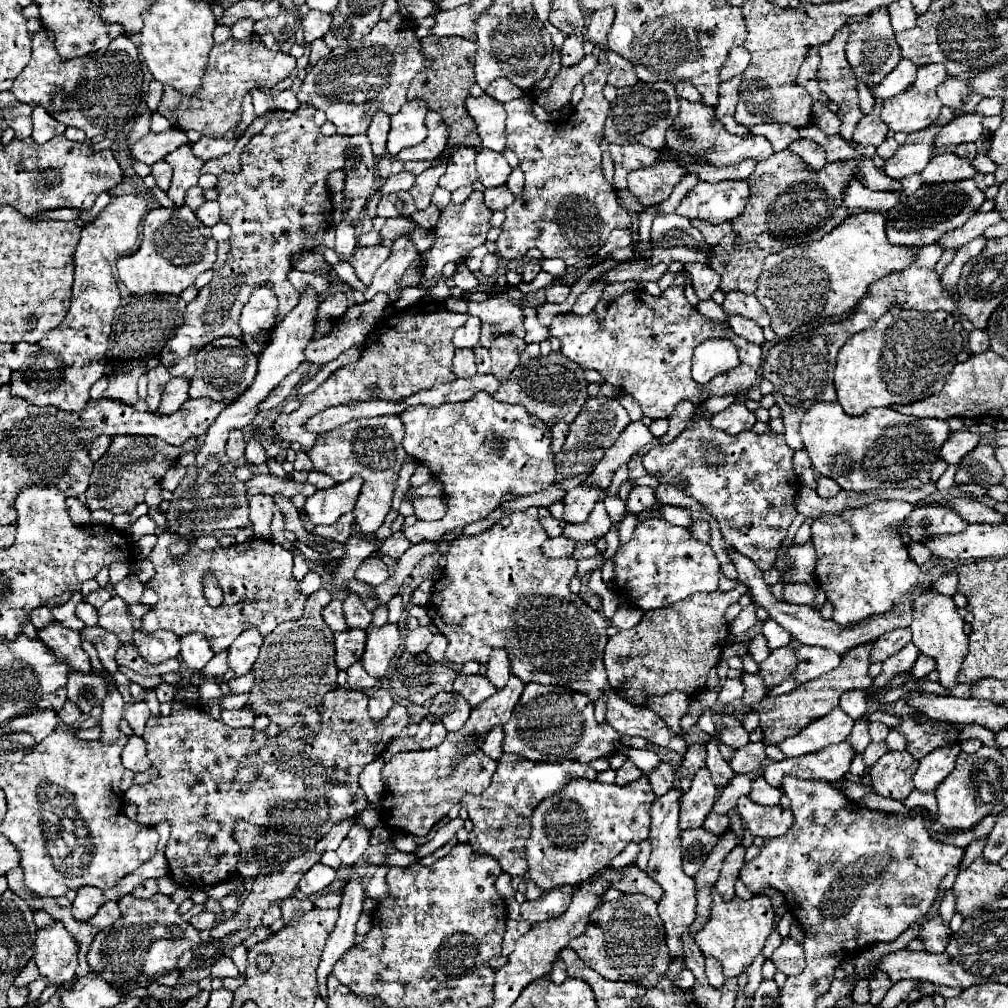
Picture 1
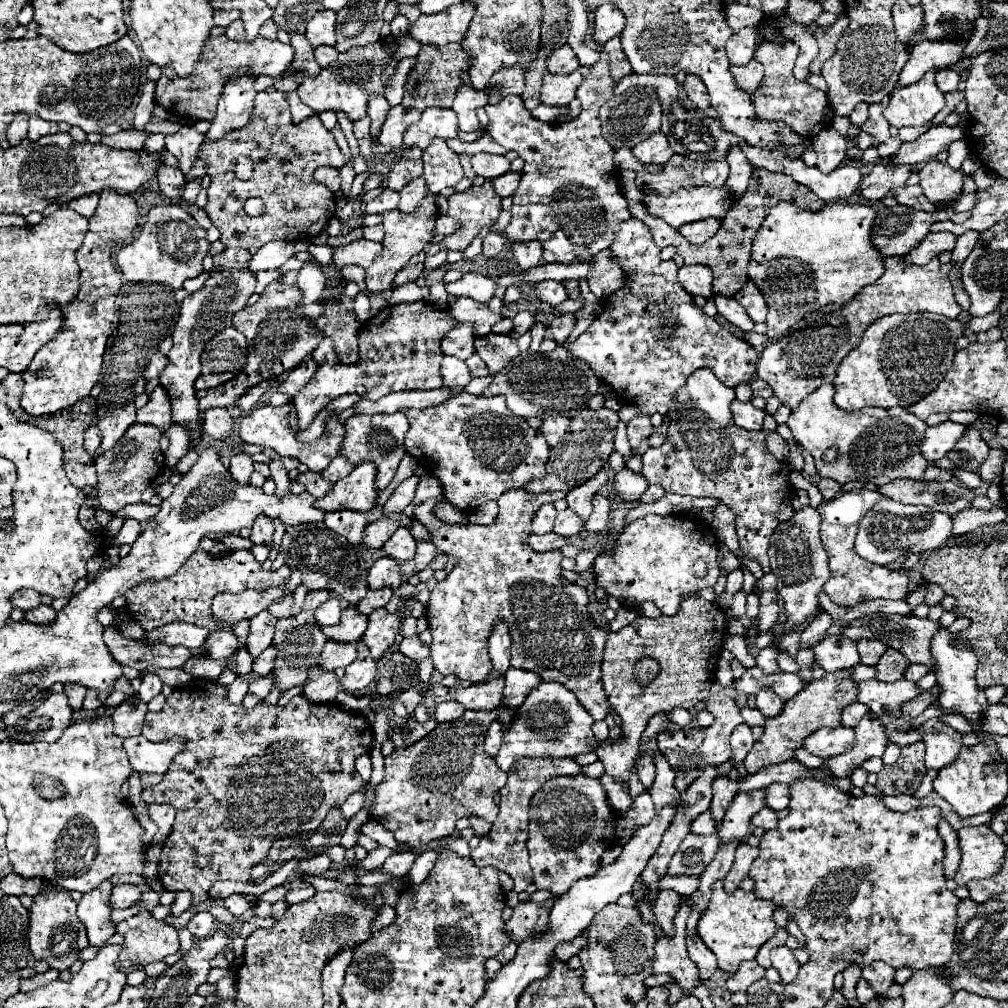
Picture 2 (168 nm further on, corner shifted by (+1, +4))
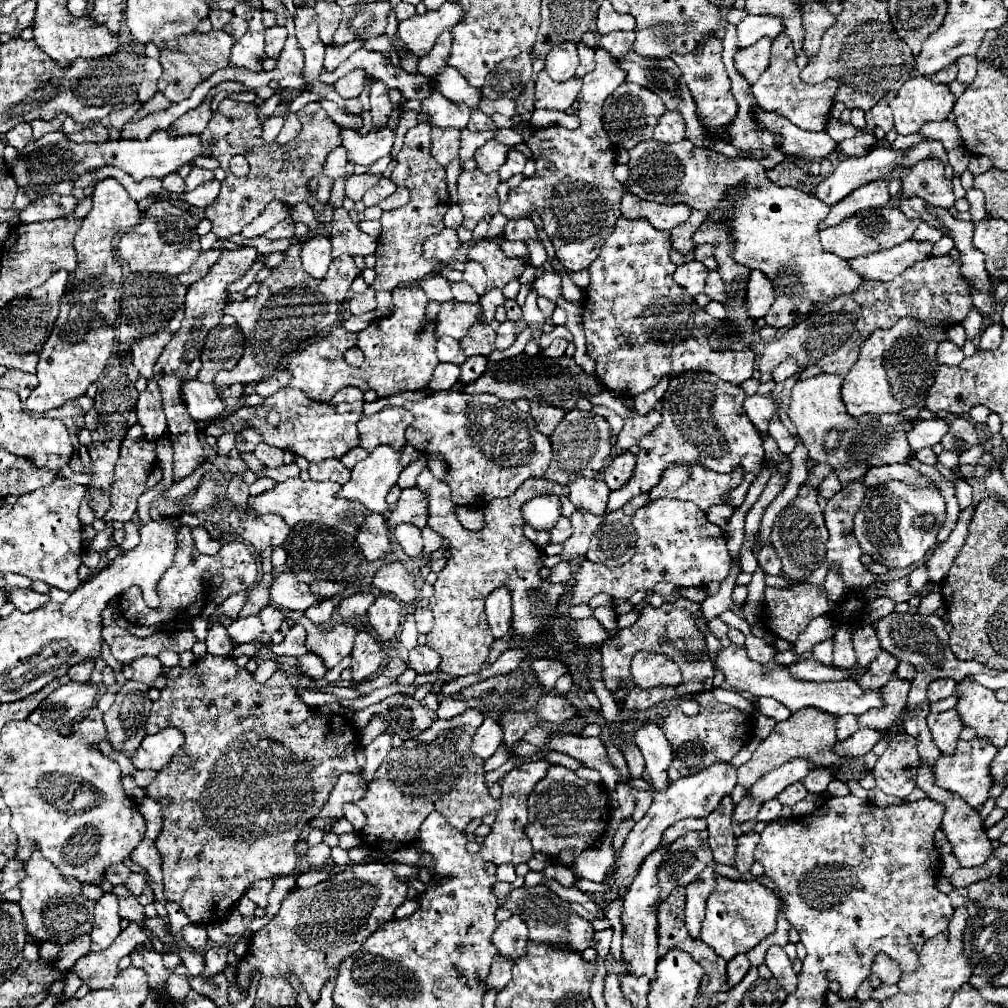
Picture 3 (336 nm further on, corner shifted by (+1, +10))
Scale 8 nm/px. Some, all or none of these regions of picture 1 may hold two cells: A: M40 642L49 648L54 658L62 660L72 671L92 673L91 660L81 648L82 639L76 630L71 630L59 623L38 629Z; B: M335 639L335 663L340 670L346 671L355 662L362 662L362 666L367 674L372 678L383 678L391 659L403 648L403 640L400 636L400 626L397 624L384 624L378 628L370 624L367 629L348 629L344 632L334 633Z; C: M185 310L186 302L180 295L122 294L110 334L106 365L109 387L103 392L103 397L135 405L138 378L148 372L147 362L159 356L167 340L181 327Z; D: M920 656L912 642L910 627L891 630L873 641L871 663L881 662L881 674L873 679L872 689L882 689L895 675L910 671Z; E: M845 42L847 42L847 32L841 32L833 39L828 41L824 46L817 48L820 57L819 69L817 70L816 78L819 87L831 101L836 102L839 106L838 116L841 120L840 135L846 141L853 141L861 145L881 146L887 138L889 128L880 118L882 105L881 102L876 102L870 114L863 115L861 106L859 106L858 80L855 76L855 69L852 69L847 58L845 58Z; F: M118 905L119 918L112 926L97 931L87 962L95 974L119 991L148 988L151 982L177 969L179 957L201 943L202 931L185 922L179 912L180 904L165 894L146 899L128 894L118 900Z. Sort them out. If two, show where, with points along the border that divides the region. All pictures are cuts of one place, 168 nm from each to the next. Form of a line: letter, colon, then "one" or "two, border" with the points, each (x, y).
A: one
B: two, border (366, 629), (366, 643), (360, 661)
C: one
D: two, border (911, 642), (909, 641), (882, 663)
E: two, border (864, 115), (854, 126), (851, 135), (852, 140)
F: one

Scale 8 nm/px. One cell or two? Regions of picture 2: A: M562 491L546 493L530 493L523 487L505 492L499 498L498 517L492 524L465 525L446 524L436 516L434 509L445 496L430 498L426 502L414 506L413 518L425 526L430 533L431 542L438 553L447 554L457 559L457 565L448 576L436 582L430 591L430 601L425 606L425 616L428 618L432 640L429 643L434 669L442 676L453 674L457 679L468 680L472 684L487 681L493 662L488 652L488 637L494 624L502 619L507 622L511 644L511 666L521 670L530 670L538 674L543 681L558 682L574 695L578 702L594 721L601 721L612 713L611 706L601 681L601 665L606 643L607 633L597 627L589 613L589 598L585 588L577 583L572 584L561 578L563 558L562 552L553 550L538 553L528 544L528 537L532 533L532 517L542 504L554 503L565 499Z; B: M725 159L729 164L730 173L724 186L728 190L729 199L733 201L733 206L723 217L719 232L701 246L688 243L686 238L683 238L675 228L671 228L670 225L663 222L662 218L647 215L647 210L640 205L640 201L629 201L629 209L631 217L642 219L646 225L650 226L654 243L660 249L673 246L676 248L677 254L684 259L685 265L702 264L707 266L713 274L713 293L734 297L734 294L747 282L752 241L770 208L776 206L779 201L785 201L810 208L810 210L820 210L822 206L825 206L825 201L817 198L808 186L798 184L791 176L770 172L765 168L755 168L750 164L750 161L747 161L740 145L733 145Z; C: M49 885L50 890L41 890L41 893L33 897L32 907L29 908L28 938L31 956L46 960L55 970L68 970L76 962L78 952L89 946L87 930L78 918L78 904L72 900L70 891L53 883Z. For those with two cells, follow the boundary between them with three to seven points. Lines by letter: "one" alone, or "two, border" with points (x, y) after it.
A: one
B: two, border (755, 168), (750, 174), (747, 187), (742, 196), (733, 201)
C: one

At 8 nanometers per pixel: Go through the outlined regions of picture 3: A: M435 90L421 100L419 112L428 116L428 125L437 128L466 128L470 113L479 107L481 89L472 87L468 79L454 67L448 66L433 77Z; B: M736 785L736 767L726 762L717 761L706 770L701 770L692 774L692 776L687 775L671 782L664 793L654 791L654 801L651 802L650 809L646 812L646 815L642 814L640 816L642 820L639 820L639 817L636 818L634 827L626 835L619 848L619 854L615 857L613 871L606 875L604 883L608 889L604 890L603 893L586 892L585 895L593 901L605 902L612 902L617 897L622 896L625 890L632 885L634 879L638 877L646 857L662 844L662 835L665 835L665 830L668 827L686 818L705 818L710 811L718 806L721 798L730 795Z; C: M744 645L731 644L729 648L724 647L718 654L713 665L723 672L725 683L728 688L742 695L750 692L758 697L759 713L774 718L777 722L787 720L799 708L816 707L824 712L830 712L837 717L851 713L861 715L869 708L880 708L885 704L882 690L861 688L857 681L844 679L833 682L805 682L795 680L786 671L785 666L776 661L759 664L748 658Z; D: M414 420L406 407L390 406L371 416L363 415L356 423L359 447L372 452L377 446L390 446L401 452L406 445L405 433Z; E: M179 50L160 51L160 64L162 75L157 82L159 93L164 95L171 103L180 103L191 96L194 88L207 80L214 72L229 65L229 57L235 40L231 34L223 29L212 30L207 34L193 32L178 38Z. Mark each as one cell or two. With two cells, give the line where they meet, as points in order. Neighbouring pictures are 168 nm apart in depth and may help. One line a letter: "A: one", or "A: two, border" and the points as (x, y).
A: two, border (435, 89), (451, 101), (473, 108)
B: one
C: two, border (758, 697), (773, 697), (793, 712)
D: one
E: one

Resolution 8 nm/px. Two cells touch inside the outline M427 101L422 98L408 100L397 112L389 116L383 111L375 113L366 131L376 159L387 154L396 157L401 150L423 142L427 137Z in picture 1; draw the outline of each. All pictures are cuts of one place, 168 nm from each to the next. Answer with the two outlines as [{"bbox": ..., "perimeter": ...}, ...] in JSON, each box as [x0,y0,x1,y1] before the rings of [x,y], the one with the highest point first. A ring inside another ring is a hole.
[{"bbox":[386,98,427,157],"perimeter":[[[422,98],[408,100],[397,112],[390,116],[390,130],[386,141],[387,154],[396,157],[401,150],[423,142],[427,137],[427,101]]]},{"bbox":[366,111,390,159],"perimeter":[[[383,111],[375,113],[372,122],[366,131],[371,143],[371,149],[376,159],[381,159],[387,155],[386,141],[390,130],[390,116]]]}]

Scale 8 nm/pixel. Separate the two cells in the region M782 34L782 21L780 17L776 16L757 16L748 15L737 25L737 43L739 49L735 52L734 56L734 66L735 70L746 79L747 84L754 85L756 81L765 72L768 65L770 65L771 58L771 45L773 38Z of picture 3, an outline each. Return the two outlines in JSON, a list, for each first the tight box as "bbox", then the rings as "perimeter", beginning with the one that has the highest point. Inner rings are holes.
[{"bbox":[737,15,782,48],"perimeter":[[[748,15],[737,25],[737,43],[739,48],[750,46],[768,36],[776,38],[782,34],[782,21],[776,16]]]},{"bbox":[735,36,772,85],"perimeter":[[[763,36],[756,43],[735,52],[735,70],[746,79],[747,84],[754,85],[770,65],[772,42],[772,38]]]}]

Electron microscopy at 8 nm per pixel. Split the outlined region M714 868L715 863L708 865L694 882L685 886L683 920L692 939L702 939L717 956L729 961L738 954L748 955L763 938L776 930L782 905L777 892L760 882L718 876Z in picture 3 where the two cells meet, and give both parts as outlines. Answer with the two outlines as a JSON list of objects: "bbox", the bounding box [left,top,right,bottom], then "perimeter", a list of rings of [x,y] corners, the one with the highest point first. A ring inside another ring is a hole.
[{"bbox":[683,863,716,940],"perimeter":[[[715,863],[708,865],[694,882],[685,886],[683,920],[690,937],[701,940],[701,922],[705,915],[706,900],[716,889]]]},{"bbox":[701,875,782,961],"perimeter":[[[717,875],[716,882],[716,889],[706,900],[701,939],[714,949],[717,956],[729,961],[738,954],[748,955],[763,938],[776,930],[782,905],[776,891],[756,880],[732,880]]]}]

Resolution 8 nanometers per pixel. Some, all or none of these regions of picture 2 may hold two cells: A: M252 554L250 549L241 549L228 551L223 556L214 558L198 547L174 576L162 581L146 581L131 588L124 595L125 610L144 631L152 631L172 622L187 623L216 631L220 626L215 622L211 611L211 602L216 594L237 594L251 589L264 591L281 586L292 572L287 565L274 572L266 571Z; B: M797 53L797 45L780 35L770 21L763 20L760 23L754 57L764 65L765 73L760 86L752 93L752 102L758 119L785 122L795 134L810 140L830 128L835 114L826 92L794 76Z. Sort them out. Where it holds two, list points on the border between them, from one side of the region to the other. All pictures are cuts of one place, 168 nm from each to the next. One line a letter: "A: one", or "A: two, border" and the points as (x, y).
A: one
B: one

